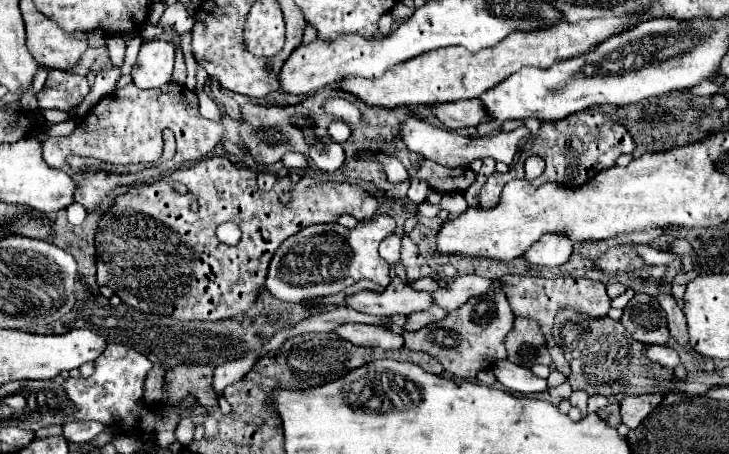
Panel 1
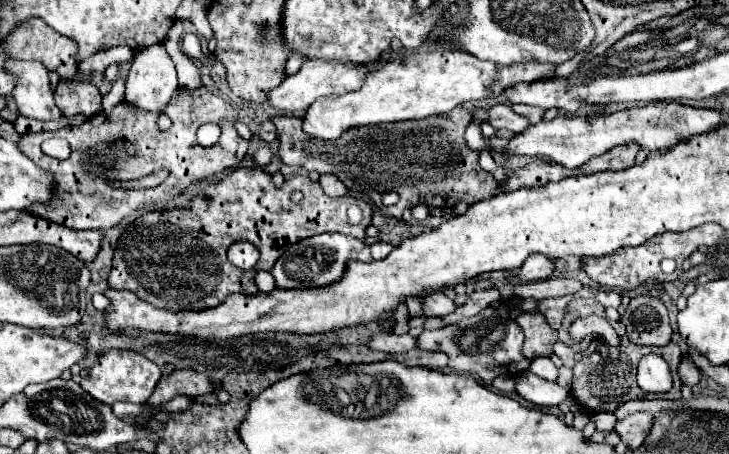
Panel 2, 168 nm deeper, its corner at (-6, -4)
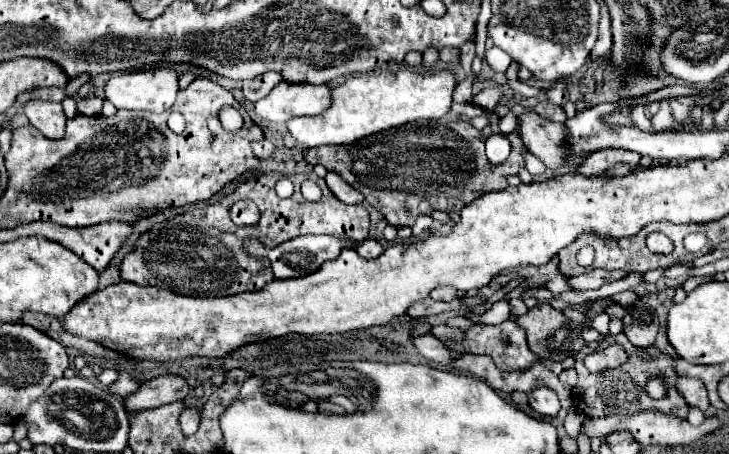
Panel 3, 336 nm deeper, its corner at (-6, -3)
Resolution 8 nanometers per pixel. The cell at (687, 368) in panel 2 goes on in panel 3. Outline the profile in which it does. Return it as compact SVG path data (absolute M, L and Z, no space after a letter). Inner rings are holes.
M680 377L676 381L676 389L678 389L678 393L682 393L682 397L686 399L686 403L690 407L696 407L700 411L706 411L710 407L710 403L708 403L708 391L706 391L706 387L704 387L704 383L700 379Z

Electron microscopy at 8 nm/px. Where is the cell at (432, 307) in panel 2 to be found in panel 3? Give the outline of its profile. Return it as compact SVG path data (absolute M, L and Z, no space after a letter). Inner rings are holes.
M446 285L446 287L434 289L434 293L430 293L430 297L436 301L452 301L452 299L458 299L458 291L454 287Z

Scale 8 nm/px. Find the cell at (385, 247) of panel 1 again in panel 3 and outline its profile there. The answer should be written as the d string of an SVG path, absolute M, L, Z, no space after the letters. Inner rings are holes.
M366 239L366 241L362 241L362 243L356 245L356 251L358 251L358 255L364 257L364 259L374 259L374 257L378 257L378 255L382 253L382 247L380 247L380 243L374 241L374 239Z

